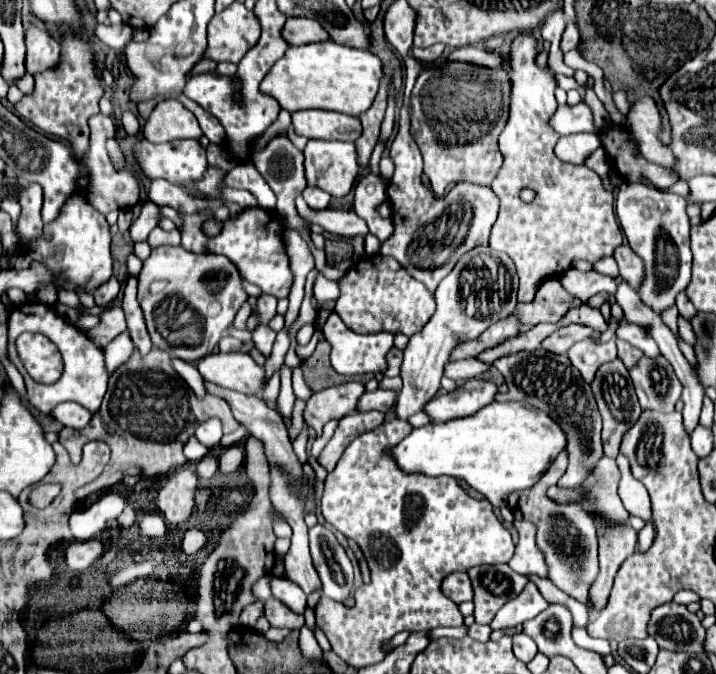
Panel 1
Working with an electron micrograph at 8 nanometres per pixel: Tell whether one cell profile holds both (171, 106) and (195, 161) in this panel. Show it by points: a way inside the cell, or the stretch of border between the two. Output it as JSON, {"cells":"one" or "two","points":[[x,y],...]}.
{"cells":"two","points":[[144,138],[156,144],[184,139],[190,139],[192,141],[199,140]]}

